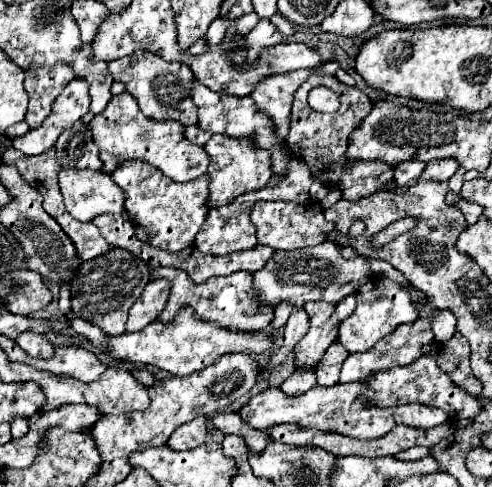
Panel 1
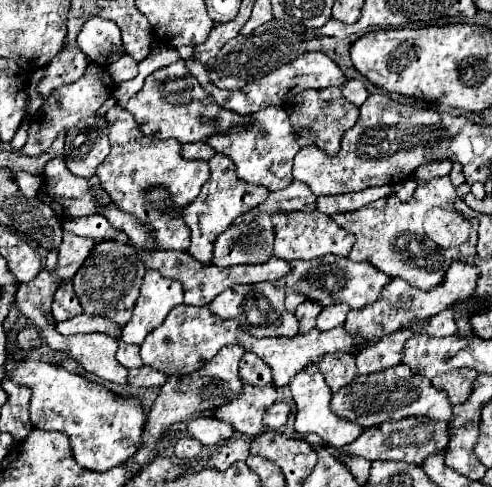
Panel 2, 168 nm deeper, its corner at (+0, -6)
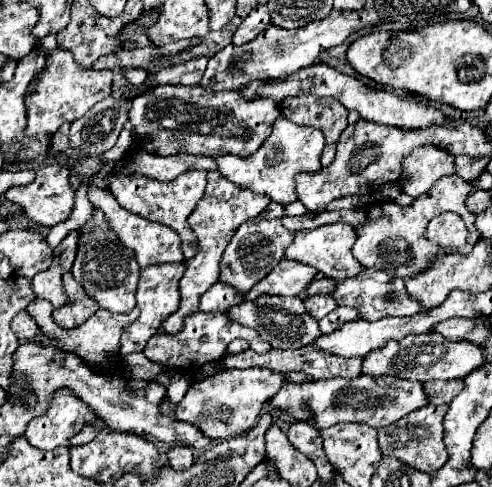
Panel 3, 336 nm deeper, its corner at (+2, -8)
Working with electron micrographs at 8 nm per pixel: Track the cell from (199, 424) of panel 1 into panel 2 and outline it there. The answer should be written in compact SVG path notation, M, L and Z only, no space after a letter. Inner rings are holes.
M180 438L174 446L174 454L176 458L184 458L184 460L194 460L202 454L204 446L192 438Z

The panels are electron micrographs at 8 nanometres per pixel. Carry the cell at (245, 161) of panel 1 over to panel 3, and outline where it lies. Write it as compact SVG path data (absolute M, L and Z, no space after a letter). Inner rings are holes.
M218 170L208 172L206 194L198 202L198 208L188 216L188 224L198 238L198 254L192 260L184 262L186 270L180 280L180 296L182 296L180 308L162 322L164 332L178 332L178 328L182 328L182 316L188 316L190 312L198 310L198 300L200 300L202 292L206 292L206 288L210 288L210 284L214 284L214 280L218 280L218 276L220 276L218 264L220 264L220 256L222 256L226 244L230 242L230 236L236 232L236 228L242 222L258 216L268 204L270 204L268 196L246 192L246 190L238 188L236 184L230 184L230 180L226 180Z

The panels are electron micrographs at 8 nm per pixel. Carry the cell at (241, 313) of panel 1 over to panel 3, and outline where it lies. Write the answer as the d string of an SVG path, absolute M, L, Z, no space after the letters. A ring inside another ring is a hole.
M258 296L256 300L244 300L232 308L226 310L226 316L242 326L250 326L254 328L262 340L266 340L272 348L302 348L308 346L310 340L314 340L314 336L320 336L320 328L318 322L306 312L302 300L298 296Z

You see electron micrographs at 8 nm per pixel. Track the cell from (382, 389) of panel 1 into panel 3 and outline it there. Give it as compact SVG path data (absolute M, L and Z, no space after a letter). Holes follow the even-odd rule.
M360 374L358 378L346 380L346 378L334 378L326 382L304 382L294 384L286 380L286 384L280 388L280 392L270 398L270 404L274 408L282 408L292 412L296 420L308 420L310 416L316 420L318 428L330 428L340 422L360 422L372 428L380 428L386 424L392 424L410 412L424 408L430 404L430 398L424 392L424 386L416 380L404 380L398 376L366 376ZM300 404L308 404L310 414L300 410Z

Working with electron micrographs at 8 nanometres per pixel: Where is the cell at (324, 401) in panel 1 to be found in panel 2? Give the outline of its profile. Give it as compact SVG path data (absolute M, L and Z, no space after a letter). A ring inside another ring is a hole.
M242 380L242 392L230 402L224 402L224 406L218 406L212 416L228 422L236 432L254 438L262 432L262 416L276 402L276 396L272 384L252 386Z

